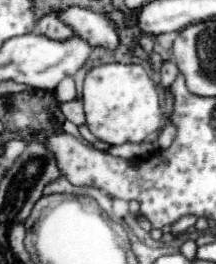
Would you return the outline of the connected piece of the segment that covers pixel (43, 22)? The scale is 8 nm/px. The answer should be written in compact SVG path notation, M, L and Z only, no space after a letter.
M43 16L37 22L37 32L47 38L55 38L59 42L65 42L67 38L73 36L73 30L69 26L65 26L61 20L57 20L55 16Z

